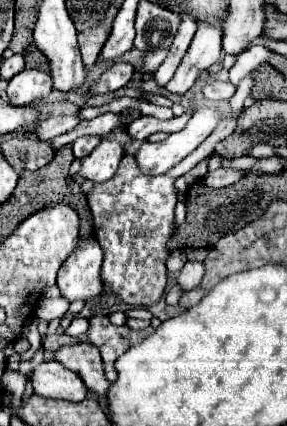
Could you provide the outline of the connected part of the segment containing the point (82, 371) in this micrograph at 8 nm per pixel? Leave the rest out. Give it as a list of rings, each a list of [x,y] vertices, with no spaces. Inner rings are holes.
[[[71,345],[71,347],[61,347],[59,351],[53,353],[53,359],[63,363],[67,369],[75,371],[83,383],[87,385],[87,389],[91,393],[95,393],[97,397],[107,397],[109,395],[109,387],[111,381],[107,381],[105,373],[103,373],[103,363],[101,363],[101,355],[99,349],[95,349],[93,345]]]

